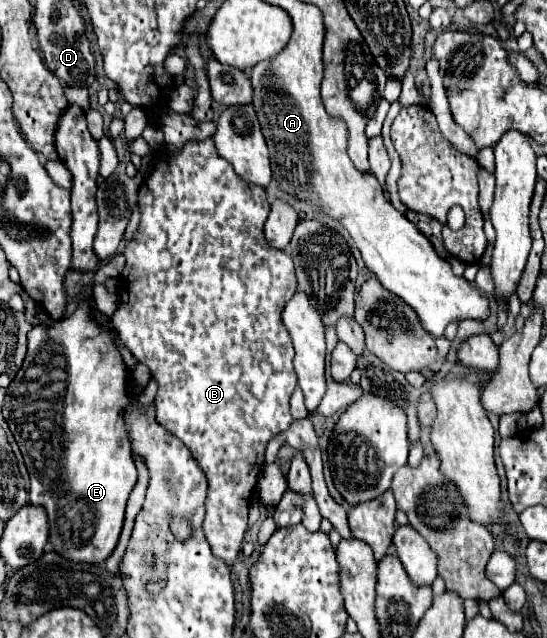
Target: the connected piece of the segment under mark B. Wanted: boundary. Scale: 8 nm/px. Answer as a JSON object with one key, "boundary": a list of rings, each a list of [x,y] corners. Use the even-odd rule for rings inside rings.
{"boundary":[[[208,138],[204,142],[190,142],[186,144],[180,152],[172,156],[172,160],[166,158],[156,158],[154,160],[154,170],[152,174],[144,180],[140,186],[140,224],[138,230],[134,232],[132,240],[128,246],[122,250],[126,264],[124,270],[118,276],[118,310],[112,314],[112,324],[118,330],[120,342],[132,352],[132,356],[146,364],[150,368],[152,378],[158,382],[158,392],[154,398],[156,406],[156,422],[162,424],[168,432],[172,432],[178,440],[182,440],[192,456],[198,460],[200,468],[206,474],[208,480],[208,492],[206,492],[206,518],[204,518],[204,534],[206,540],[210,542],[212,552],[228,562],[230,566],[236,562],[240,548],[242,548],[242,538],[246,532],[246,520],[248,520],[248,504],[254,494],[258,474],[262,472],[264,466],[264,452],[266,444],[272,436],[282,432],[284,428],[290,426],[292,414],[290,414],[290,394],[296,388],[296,372],[292,366],[294,360],[294,348],[288,336],[288,330],[282,324],[282,310],[284,304],[294,296],[296,292],[296,274],[294,274],[294,262],[292,258],[282,252],[272,248],[264,240],[264,222],[268,218],[270,204],[266,200],[266,192],[260,186],[248,184],[240,180],[234,172],[234,168],[218,156],[214,142]]]}

